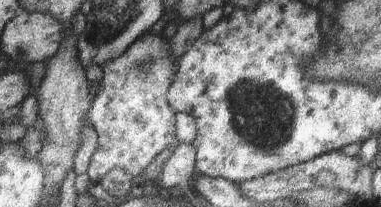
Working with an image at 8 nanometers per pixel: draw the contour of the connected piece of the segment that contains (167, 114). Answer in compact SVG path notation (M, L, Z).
M162 34L139 38L129 50L103 66L104 76L96 100L91 110L91 122L99 134L100 147L93 155L88 173L93 181L101 182L114 168L123 168L136 179L147 170L155 158L167 150L167 146L179 144L176 125L176 111L168 101L168 94L176 79L177 64L172 59L171 40L165 41Z

